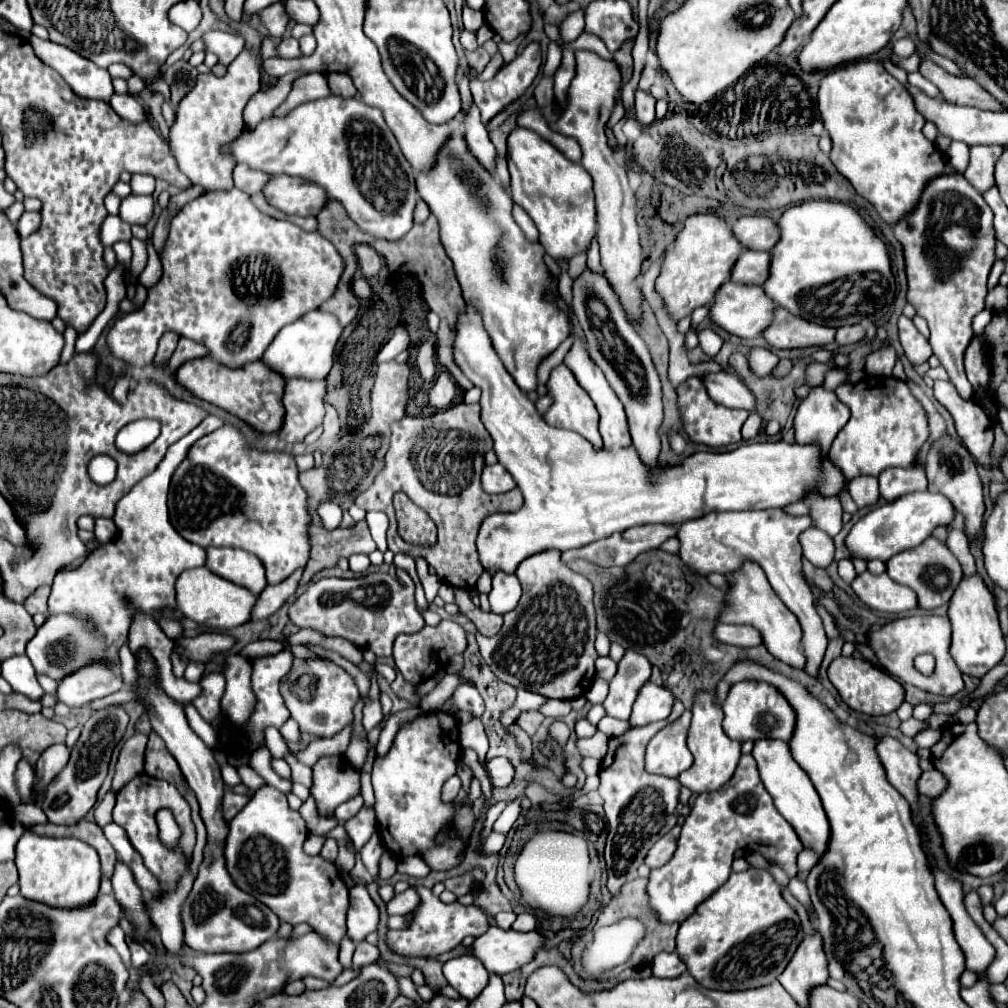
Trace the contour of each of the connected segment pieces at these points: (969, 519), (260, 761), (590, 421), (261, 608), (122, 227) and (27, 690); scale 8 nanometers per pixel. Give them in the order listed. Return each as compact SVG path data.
M941 438L933 444L927 456L927 478L929 478L929 490L945 494L957 512L965 516L965 536L969 544L983 546L983 514L985 514L985 502L983 502L983 486L977 476L977 468L973 462L973 456L957 444L953 438Z
M263 746L263 748L257 748L255 752L251 752L251 758L249 758L249 766L273 788L277 788L279 792L283 794L291 794L291 780L285 780L281 778L273 768L271 768L271 752Z
M559 364L551 370L551 376L547 380L547 396L553 398L551 408L543 414L547 424L553 424L553 426L565 428L565 430L573 430L573 432L581 434L583 438L587 438L595 448L603 446L601 434L599 434L599 422L597 422L597 408L593 406L593 400L589 398L589 394L585 394L585 390L581 390L575 374L565 364Z
M303 568L295 570L295 572L293 572L287 580L283 580L281 584L267 586L267 588L259 594L259 598L257 598L255 606L253 606L251 620L265 620L265 618L269 618L271 614L275 614L275 612L287 602L287 598L289 598L291 594L295 594L301 574L303 574Z
M109 214L101 224L101 244L113 246L115 242L129 242L131 240L131 226L121 222L119 216Z
M11 656L1 662L1 676L11 684L13 692L25 694L33 700L39 700L43 696L43 690L35 678L35 670L27 656Z

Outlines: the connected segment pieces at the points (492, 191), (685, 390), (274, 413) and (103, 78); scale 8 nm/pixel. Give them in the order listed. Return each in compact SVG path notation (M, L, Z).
M461 134L451 136L443 152L439 154L439 162L435 164L435 168L431 168L429 172L421 172L417 176L417 192L429 204L431 212L439 220L441 242L455 266L457 280L463 288L463 298L475 302L477 308L481 310L485 320L485 330L491 336L495 352L499 354L501 362L507 366L507 372L513 376L513 380L523 392L535 390L537 364L545 354L551 354L569 336L569 324L565 314L561 314L559 310L541 300L541 292L549 286L549 282L553 282L543 262L545 256L543 246L539 242L529 242L523 236L523 232L519 230L519 226L511 216L513 208L511 196L489 174L485 180L483 170L467 152Z
M699 376L687 378L677 388L677 394L679 394L677 404L679 404L681 422L683 422L683 432L693 442L699 442L699 444L705 444L705 446L727 446L727 444L741 442L741 426L749 416L747 410L733 410L733 408L725 408L725 406L713 402L709 398L709 394L705 394L705 386L701 386Z
M207 356L195 358L195 360L185 362L177 370L177 382L183 388L187 388L193 396L197 396L209 404L215 404L221 410L237 416L239 420L247 422L253 430L257 430L261 434L273 434L281 428L281 420L285 414L283 404L281 404L285 382L273 370L269 370L261 360L233 370L233 368L213 362Z
M31 36L29 42L37 56L42 62L49 64L53 70L57 70L63 80L73 88L75 94L83 98L95 98L95 100L105 100L113 96L113 84L111 76L107 70L97 68L93 62L87 58L81 58L77 52L57 46L51 40L39 42L41 38Z

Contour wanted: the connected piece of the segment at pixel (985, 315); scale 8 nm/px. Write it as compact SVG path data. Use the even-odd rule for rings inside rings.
M983 310L983 312L979 312L975 318L973 318L973 330L975 330L975 334L981 334L983 330L985 330L985 326L987 326L987 322L991 320L991 310Z

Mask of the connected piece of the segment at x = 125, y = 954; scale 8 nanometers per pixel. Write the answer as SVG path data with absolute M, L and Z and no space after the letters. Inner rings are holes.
M115 926L113 930L109 930L107 942L115 948L117 954L121 956L121 960L123 960L127 966L131 966L131 954L127 942L125 942L125 932L123 932L119 926Z

